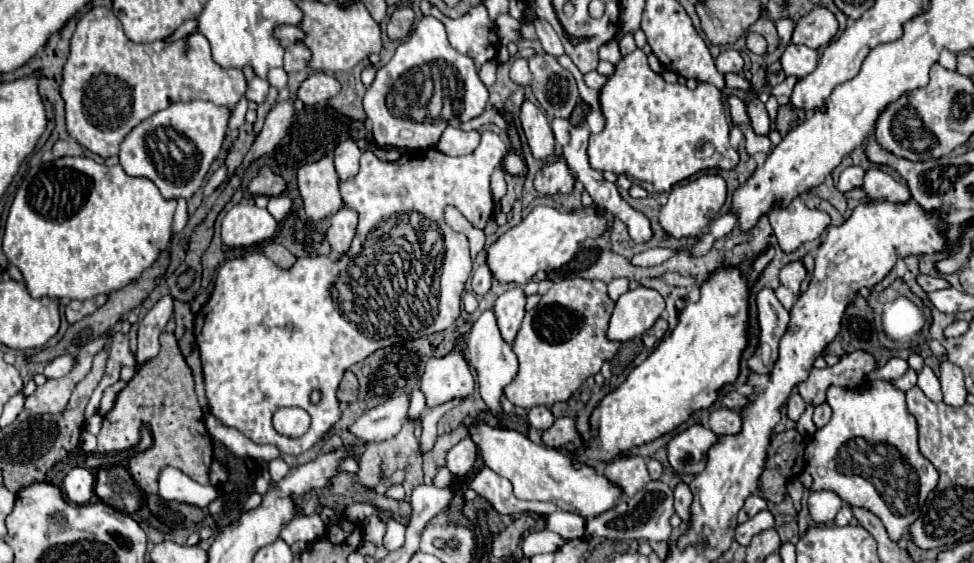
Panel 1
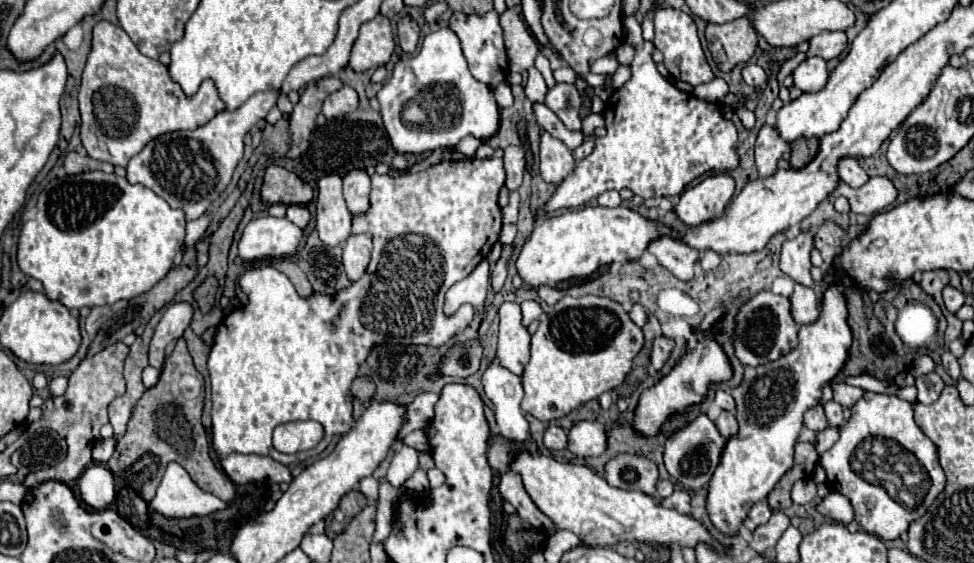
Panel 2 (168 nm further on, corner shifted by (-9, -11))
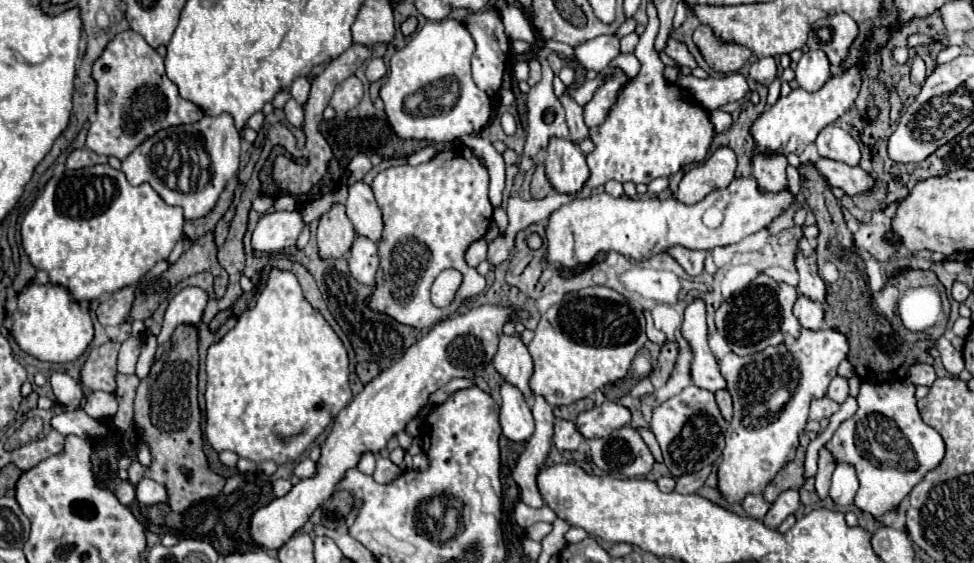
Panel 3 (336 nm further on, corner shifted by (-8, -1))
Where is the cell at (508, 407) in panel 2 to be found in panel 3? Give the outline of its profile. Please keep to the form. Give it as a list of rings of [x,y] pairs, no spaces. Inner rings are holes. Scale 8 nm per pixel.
[[[506,381],[502,383],[500,393],[502,393],[500,425],[502,425],[504,437],[520,443],[528,441],[534,433],[534,419],[528,403],[524,401],[522,393],[514,385],[508,385]]]

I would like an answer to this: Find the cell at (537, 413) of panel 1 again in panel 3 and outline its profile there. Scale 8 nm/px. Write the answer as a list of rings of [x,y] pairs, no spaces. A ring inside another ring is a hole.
[[[558,419],[554,425],[554,445],[558,451],[576,451],[584,443],[584,435],[576,429],[574,421]]]

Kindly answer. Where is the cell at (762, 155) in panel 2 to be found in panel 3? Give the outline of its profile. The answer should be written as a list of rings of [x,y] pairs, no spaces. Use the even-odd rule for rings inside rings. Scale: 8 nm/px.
[[[756,153],[752,163],[752,177],[758,183],[758,189],[762,193],[784,191],[788,187],[786,167],[786,157],[764,157],[762,153]]]

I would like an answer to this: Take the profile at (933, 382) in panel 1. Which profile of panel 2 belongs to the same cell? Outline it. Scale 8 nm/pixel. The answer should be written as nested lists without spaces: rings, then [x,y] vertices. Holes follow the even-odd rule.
[[[933,371],[933,373],[927,373],[927,375],[921,375],[921,377],[917,377],[917,391],[919,391],[919,395],[917,395],[917,401],[919,403],[923,403],[923,405],[929,405],[929,403],[935,403],[937,399],[939,399],[939,395],[941,395],[941,391],[943,391],[943,387],[945,387],[945,383],[943,383],[943,379]]]

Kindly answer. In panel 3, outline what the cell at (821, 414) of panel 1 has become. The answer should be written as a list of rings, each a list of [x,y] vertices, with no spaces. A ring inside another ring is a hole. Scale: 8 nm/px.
[[[836,375],[828,387],[828,397],[834,399],[836,403],[844,403],[844,399],[848,397],[848,379],[846,377],[840,377]]]

